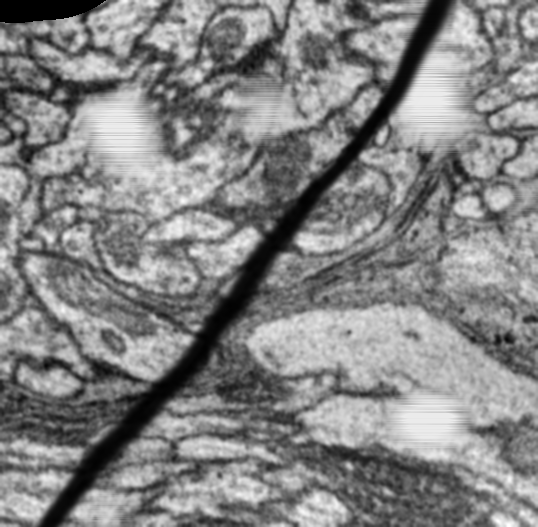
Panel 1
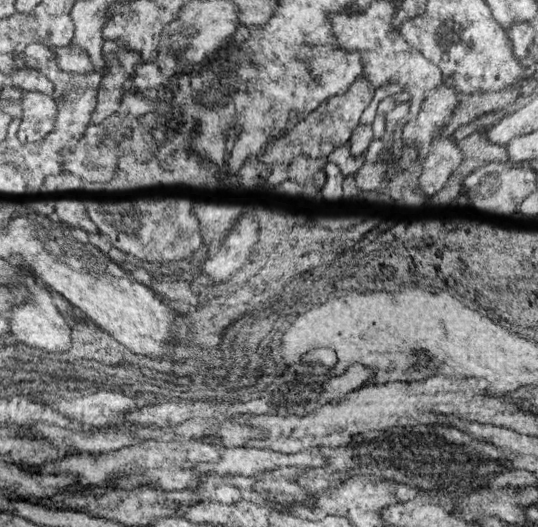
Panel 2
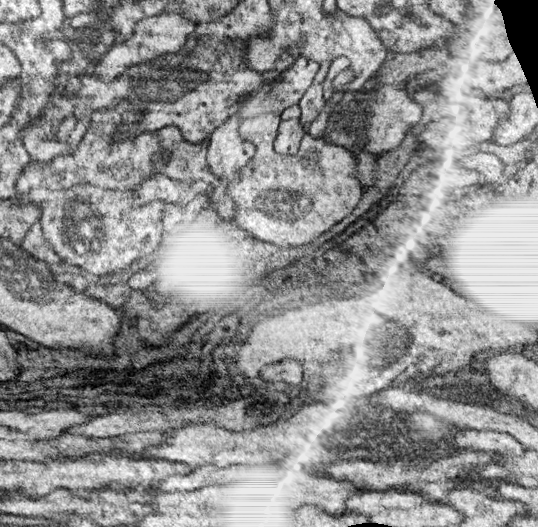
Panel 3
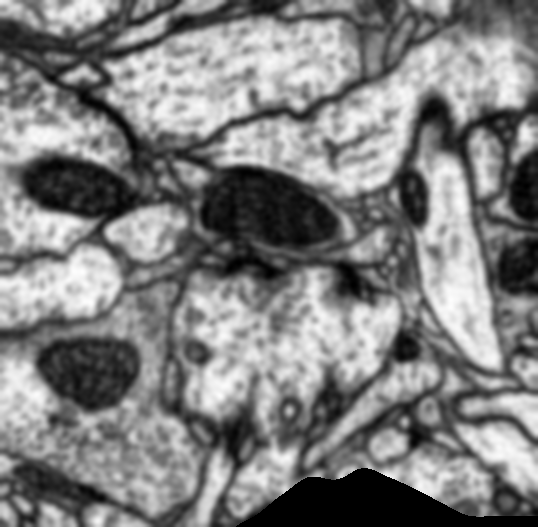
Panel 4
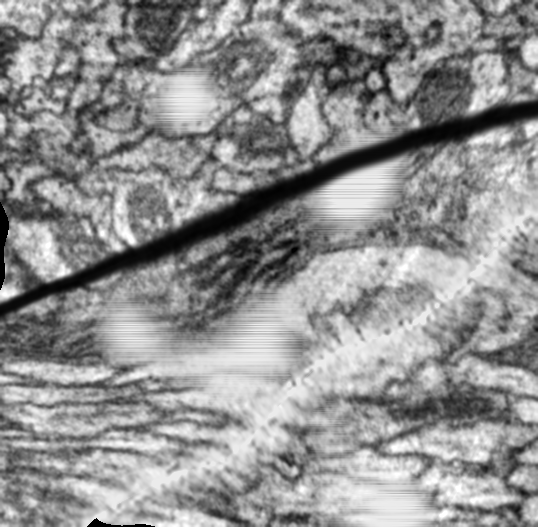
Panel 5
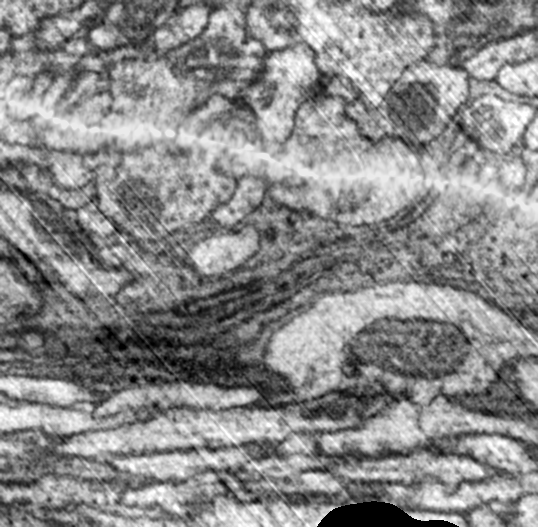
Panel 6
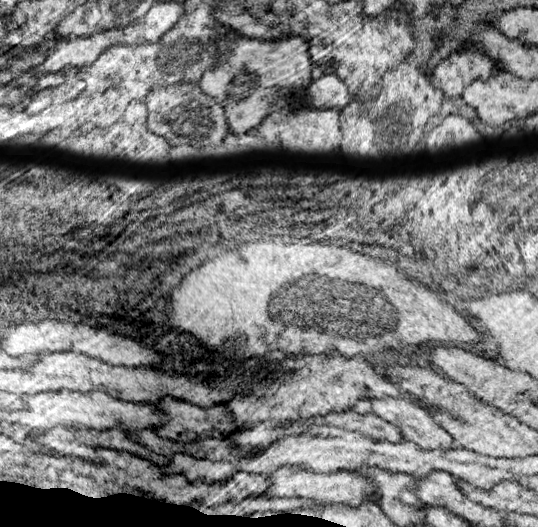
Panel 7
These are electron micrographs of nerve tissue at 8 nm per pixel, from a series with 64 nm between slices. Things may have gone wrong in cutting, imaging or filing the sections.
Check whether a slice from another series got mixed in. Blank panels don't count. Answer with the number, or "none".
4

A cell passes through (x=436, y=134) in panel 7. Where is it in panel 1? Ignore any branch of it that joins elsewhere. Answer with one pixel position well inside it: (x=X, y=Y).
(x=480, y=156)

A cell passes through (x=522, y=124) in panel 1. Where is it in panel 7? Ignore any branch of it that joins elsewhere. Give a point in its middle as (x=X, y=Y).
(x=499, y=98)

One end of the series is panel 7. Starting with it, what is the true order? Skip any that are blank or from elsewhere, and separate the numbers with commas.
7, 6, 5, 3, 2, 1

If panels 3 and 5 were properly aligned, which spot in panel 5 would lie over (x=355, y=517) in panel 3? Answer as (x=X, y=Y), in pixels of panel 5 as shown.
(x=436, y=491)

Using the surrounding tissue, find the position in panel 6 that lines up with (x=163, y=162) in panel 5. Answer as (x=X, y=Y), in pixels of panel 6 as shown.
(x=157, y=149)

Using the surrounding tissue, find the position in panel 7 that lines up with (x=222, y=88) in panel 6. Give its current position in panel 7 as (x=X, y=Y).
(x=193, y=80)

